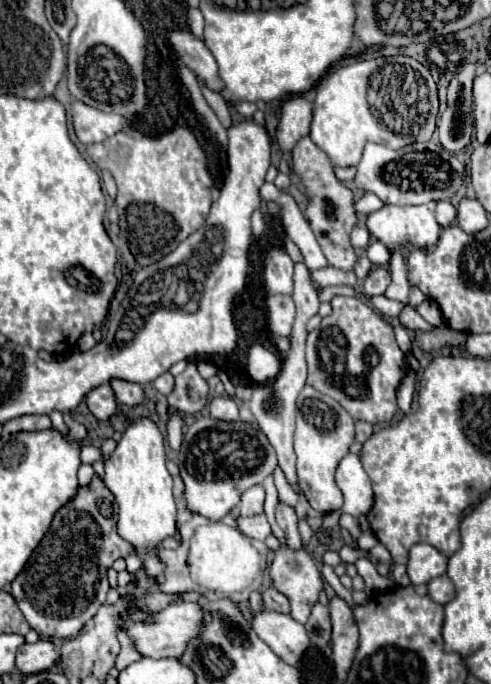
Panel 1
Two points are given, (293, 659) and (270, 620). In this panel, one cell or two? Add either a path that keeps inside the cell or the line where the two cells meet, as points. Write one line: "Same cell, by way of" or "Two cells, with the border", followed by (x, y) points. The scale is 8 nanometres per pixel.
Same cell, by way of (297, 652)

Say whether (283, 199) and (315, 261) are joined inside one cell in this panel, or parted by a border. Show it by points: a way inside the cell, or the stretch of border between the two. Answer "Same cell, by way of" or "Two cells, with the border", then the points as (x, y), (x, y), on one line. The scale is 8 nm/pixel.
Same cell, by way of (317, 256)

